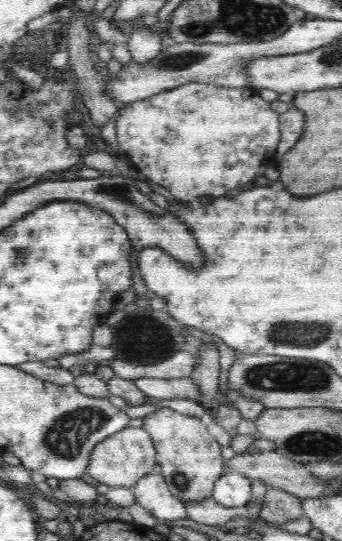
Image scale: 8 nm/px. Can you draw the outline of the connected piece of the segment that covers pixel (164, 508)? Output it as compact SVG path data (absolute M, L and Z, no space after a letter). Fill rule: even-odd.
M158 463L136 485L135 501L150 512L161 523L176 523L186 520L184 503L170 493Z

